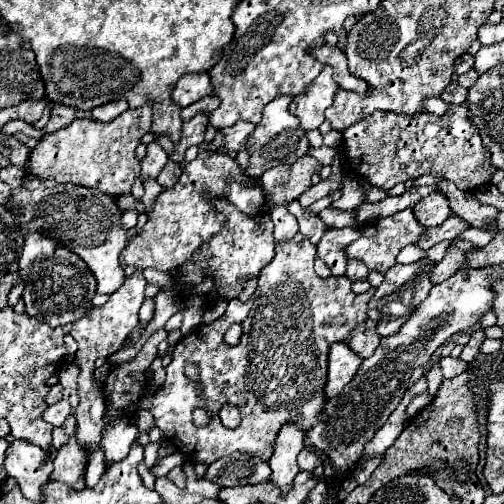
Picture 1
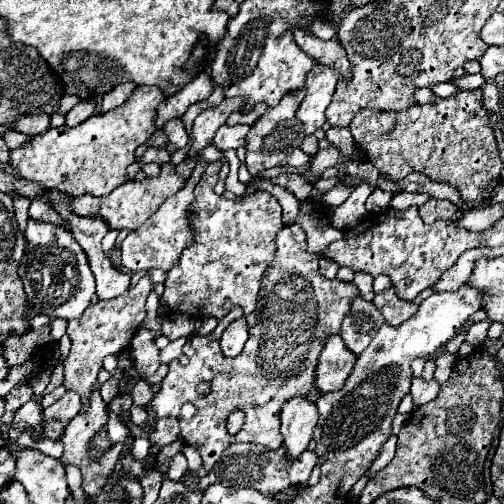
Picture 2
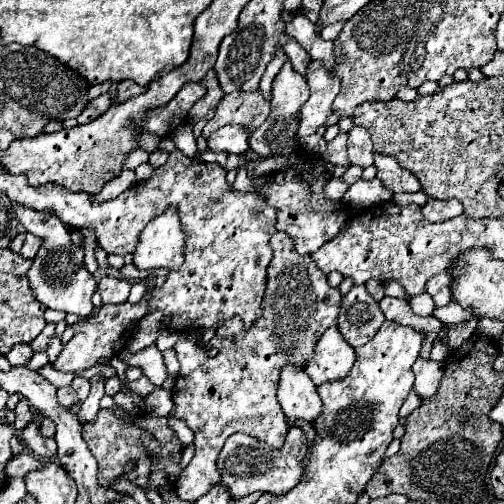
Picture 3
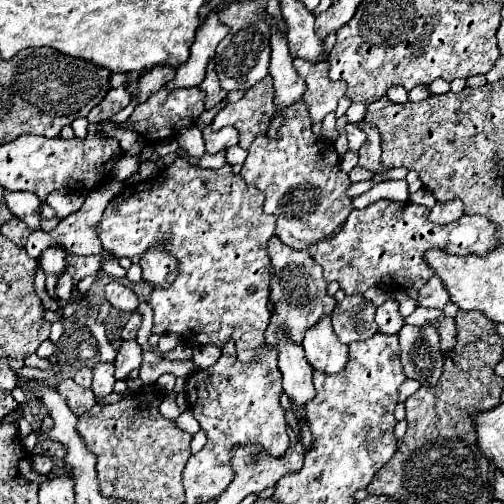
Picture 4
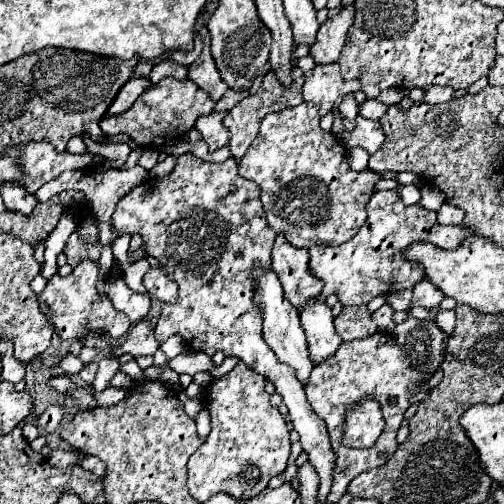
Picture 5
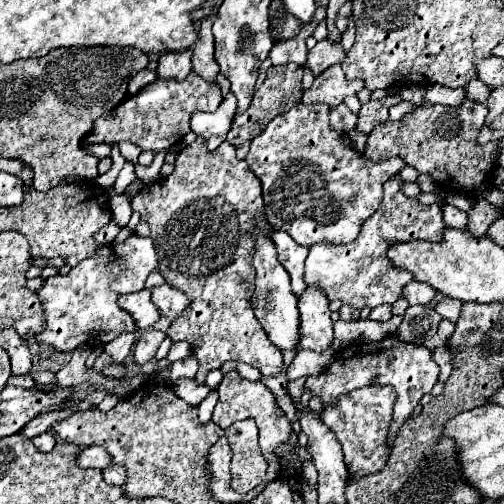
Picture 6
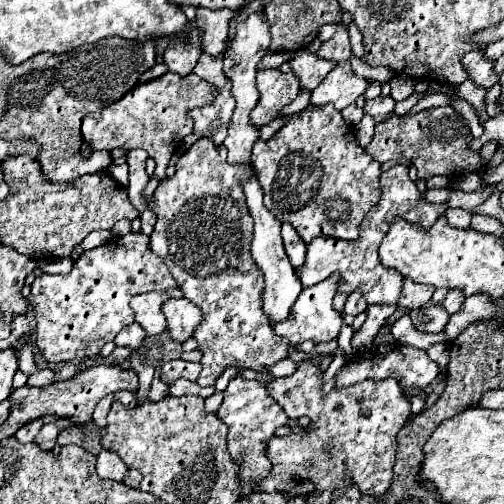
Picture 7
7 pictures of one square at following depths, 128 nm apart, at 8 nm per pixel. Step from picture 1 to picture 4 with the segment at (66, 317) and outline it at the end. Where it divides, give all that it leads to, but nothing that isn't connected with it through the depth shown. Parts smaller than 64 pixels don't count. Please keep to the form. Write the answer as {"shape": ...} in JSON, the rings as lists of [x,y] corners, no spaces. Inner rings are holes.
{"shape":[[[4,192],[4,202],[16,218],[28,224],[28,228],[38,230],[38,224],[40,224],[38,196],[32,196],[32,192]],[[60,246],[46,248],[40,256],[40,266],[46,274],[58,274],[66,268],[66,252]]]}

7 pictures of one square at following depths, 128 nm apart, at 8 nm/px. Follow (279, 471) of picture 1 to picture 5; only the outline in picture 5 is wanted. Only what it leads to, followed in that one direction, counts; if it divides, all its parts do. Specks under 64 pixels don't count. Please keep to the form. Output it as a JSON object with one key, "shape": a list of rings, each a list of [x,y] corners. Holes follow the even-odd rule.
{"shape":[[[256,266],[252,276],[254,276],[254,298],[252,300],[262,310],[264,340],[268,342],[270,350],[278,356],[278,360],[288,364],[288,366],[292,366],[296,370],[298,380],[302,384],[306,384],[314,364],[308,358],[308,344],[306,344],[306,336],[304,336],[304,330],[300,326],[300,316],[298,316],[300,312],[292,304],[288,304],[288,300],[284,298],[282,284],[280,284],[280,280],[278,280],[274,270],[264,270],[264,268]]]}

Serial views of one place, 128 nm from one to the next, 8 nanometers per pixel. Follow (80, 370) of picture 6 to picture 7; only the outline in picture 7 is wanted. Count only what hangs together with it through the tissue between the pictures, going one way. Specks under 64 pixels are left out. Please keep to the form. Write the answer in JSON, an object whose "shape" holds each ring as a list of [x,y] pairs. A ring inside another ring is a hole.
{"shape":[[[36,370],[30,378],[28,378],[28,382],[26,382],[26,386],[48,386],[48,384],[52,384],[54,382],[54,372],[52,370]]]}

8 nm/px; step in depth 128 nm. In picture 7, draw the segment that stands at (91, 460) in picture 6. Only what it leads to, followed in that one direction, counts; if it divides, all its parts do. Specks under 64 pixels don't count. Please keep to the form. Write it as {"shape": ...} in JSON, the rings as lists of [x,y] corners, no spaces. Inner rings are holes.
{"shape":[[[104,450],[98,456],[98,476],[110,478],[114,482],[124,482],[124,478],[128,476],[128,466],[120,460],[118,454]]]}

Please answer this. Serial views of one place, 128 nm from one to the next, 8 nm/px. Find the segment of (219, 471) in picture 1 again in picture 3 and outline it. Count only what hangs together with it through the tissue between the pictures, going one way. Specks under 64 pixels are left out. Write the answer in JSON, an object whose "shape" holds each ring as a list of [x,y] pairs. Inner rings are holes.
{"shape":[[[292,426],[286,442],[282,448],[274,450],[264,442],[258,442],[256,438],[250,438],[246,434],[232,434],[218,458],[218,466],[222,466],[222,482],[228,488],[228,492],[232,494],[232,498],[240,500],[248,494],[254,492],[272,492],[272,494],[282,494],[292,490],[304,472],[304,452],[308,450],[308,440],[304,436],[304,432],[298,426]]]}

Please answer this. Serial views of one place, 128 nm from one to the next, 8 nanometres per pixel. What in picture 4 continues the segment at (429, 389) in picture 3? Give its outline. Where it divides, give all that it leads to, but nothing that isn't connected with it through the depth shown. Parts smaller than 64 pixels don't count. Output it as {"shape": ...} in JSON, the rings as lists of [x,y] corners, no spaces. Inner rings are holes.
{"shape":[[[402,326],[398,332],[402,346],[402,366],[408,378],[418,380],[422,386],[432,386],[442,374],[440,336],[434,326]]]}

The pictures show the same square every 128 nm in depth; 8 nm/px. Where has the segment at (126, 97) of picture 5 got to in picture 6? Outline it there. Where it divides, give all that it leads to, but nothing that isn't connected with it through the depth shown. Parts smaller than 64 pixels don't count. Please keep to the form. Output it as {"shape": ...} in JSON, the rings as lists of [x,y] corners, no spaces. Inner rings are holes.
{"shape":[[[140,70],[140,72],[130,80],[130,84],[128,84],[128,94],[140,92],[140,88],[152,84],[156,78],[158,78],[156,72],[152,72],[152,70]]]}

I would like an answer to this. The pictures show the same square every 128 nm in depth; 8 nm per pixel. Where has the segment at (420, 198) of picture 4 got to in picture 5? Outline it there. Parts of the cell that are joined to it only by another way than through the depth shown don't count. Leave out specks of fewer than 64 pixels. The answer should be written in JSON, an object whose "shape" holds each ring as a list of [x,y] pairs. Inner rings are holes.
{"shape":[[[422,186],[420,188],[422,190],[422,200],[420,200],[420,204],[424,206],[424,208],[428,208],[428,210],[440,210],[440,206],[444,204],[444,192],[440,192],[440,190],[436,190],[436,188],[432,188],[432,186]]]}

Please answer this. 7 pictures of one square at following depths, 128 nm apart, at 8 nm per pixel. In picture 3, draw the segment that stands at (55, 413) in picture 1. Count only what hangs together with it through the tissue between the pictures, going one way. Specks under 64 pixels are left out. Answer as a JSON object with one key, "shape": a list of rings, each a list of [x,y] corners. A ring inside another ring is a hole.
{"shape":[[[76,376],[76,378],[72,380],[72,388],[76,390],[78,398],[84,400],[84,398],[88,396],[88,392],[90,392],[90,382],[88,382],[86,378],[82,378],[82,376]]]}

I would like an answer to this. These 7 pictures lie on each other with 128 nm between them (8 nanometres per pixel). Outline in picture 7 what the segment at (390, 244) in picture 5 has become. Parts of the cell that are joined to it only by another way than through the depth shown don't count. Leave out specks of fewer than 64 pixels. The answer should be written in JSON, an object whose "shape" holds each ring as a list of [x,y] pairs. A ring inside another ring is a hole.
{"shape":[[[392,166],[380,176],[380,200],[378,204],[364,216],[360,226],[360,238],[356,242],[340,242],[336,238],[324,238],[318,236],[308,244],[306,262],[298,274],[302,286],[314,286],[326,278],[330,272],[340,272],[340,288],[338,292],[354,292],[354,288],[360,288],[368,300],[368,304],[396,304],[398,294],[402,290],[402,276],[396,270],[390,270],[380,264],[378,258],[378,246],[382,240],[382,234],[386,234],[388,226],[396,216],[408,220],[408,222],[420,222],[424,228],[430,228],[438,216],[444,214],[446,204],[430,204],[424,202],[422,194],[418,192],[416,184],[408,178],[408,168],[404,166]]]}

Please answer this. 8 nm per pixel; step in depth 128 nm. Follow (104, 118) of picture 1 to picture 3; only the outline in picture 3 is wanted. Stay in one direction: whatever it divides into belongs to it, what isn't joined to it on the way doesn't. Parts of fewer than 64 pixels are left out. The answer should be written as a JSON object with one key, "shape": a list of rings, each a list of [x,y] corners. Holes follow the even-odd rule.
{"shape":[[[124,80],[124,82],[120,82],[120,86],[118,86],[118,96],[116,96],[114,102],[124,102],[124,100],[134,98],[134,96],[144,94],[144,92],[146,92],[144,86],[138,86],[134,80]]]}

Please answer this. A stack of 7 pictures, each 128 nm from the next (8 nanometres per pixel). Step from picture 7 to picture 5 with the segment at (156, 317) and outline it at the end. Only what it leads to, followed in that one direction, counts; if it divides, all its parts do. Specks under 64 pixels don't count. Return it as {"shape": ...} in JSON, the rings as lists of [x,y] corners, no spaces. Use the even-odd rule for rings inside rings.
{"shape":[[[110,278],[106,282],[106,294],[114,308],[124,312],[132,322],[140,322],[150,312],[150,296],[132,292],[122,278]]]}

